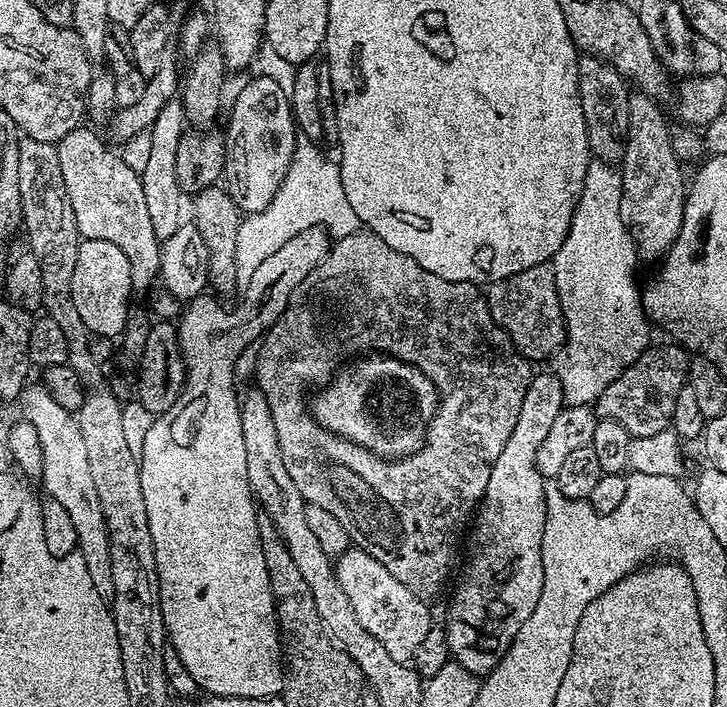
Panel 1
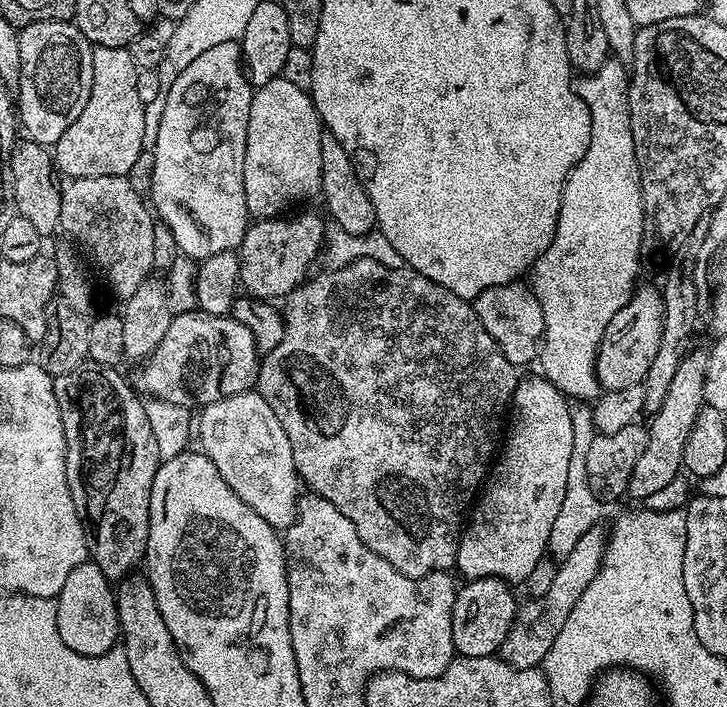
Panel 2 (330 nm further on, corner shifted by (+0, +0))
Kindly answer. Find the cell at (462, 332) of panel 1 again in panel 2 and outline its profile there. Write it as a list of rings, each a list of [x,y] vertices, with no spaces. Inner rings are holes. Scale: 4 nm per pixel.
[[[365,256],[360,260],[349,260],[347,264],[331,270],[333,272],[324,272],[321,276],[313,275],[305,279],[283,301],[284,337],[282,342],[278,342],[278,346],[274,346],[274,350],[263,353],[255,387],[260,396],[266,398],[270,410],[278,414],[282,430],[286,430],[286,438],[290,438],[296,472],[309,493],[326,498],[330,506],[338,506],[338,510],[342,510],[342,514],[346,514],[346,518],[356,524],[358,538],[362,538],[362,542],[366,542],[366,546],[370,546],[374,554],[386,558],[386,562],[390,562],[394,570],[407,576],[448,572],[456,566],[460,533],[466,524],[466,513],[477,499],[476,487],[485,483],[490,465],[497,455],[498,441],[506,424],[504,411],[509,411],[512,395],[516,393],[517,369],[502,354],[498,342],[494,342],[494,338],[486,334],[486,326],[482,326],[475,307],[446,286],[430,282],[430,278],[407,266],[382,266],[382,262]]]

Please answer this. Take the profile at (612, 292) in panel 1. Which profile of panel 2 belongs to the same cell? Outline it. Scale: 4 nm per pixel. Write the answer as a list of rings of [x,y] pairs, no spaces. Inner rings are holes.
[[[609,58],[598,70],[579,77],[575,89],[590,110],[590,146],[564,183],[554,238],[530,269],[530,287],[542,306],[544,319],[544,338],[538,353],[539,371],[559,392],[576,402],[592,402],[601,395],[596,377],[596,351],[602,334],[606,334],[606,326],[610,326],[610,318],[630,302],[638,287],[636,275],[640,272],[644,244],[644,207],[634,154],[634,134],[630,134],[629,79],[629,69],[615,58]]]

